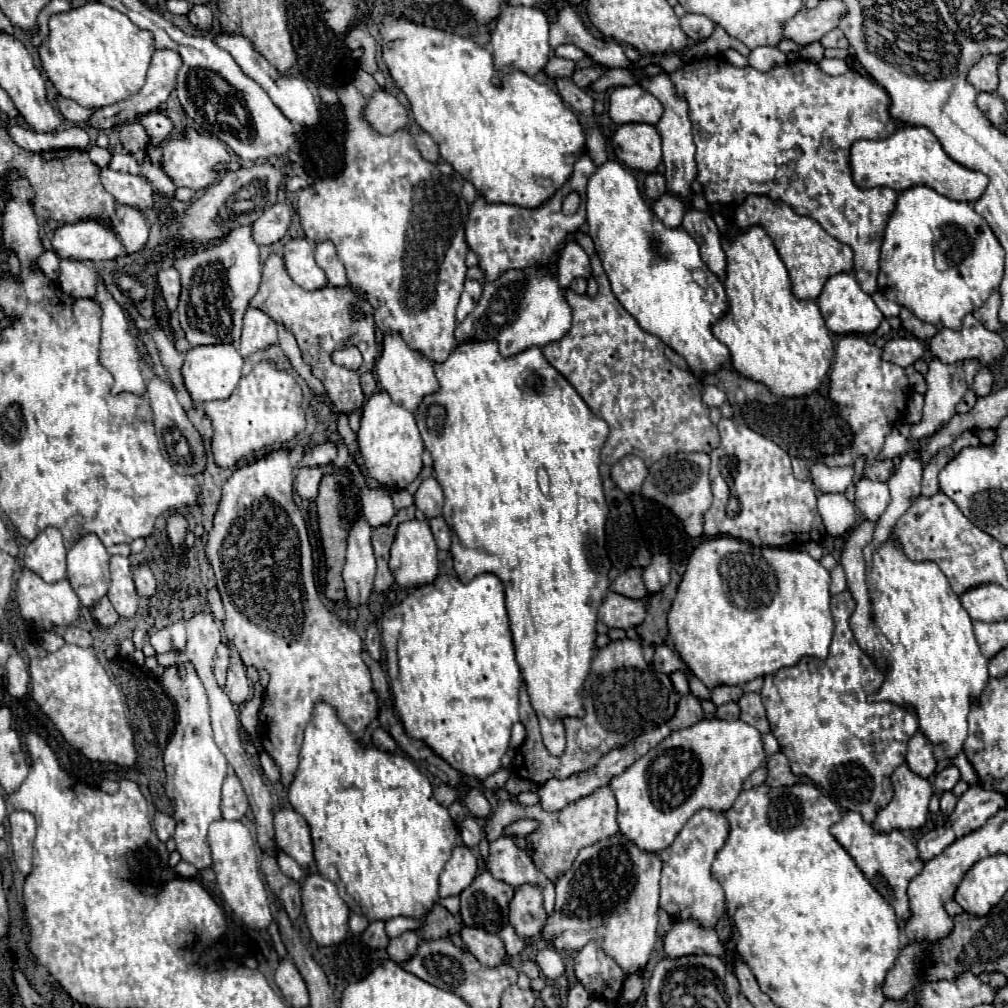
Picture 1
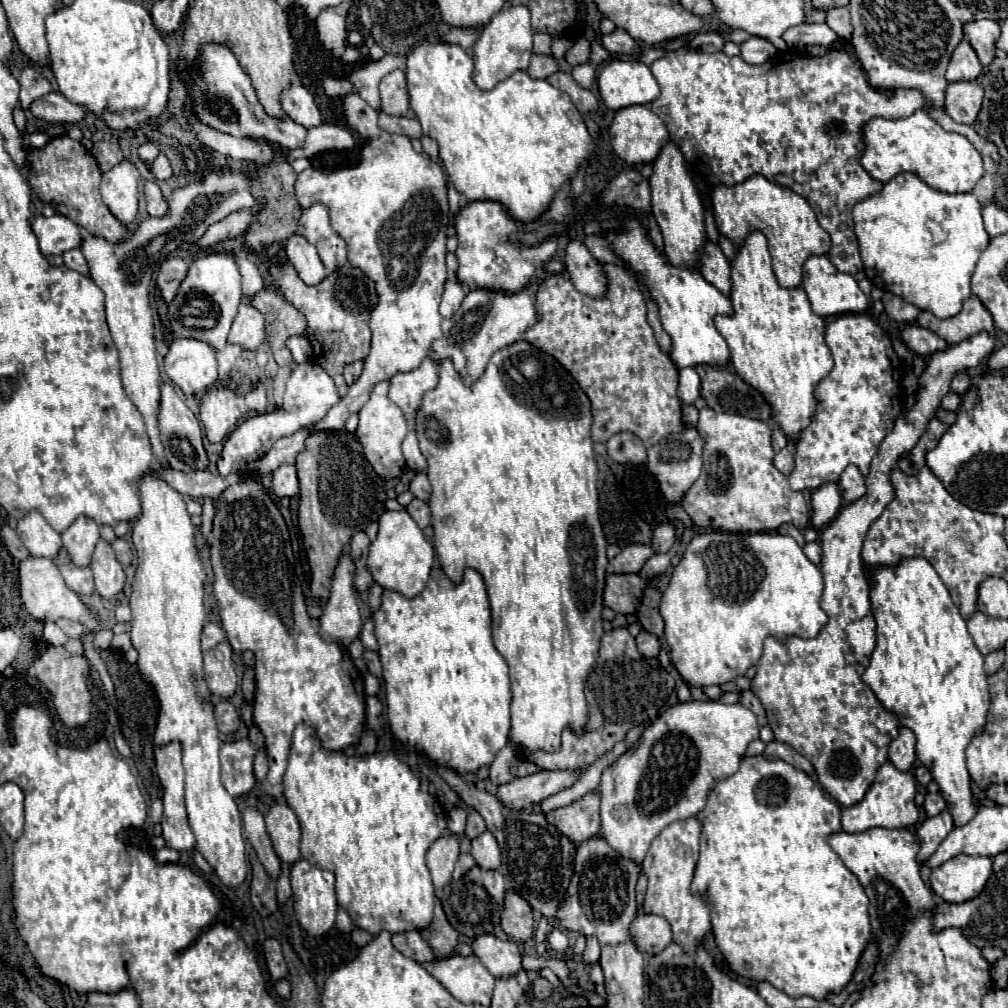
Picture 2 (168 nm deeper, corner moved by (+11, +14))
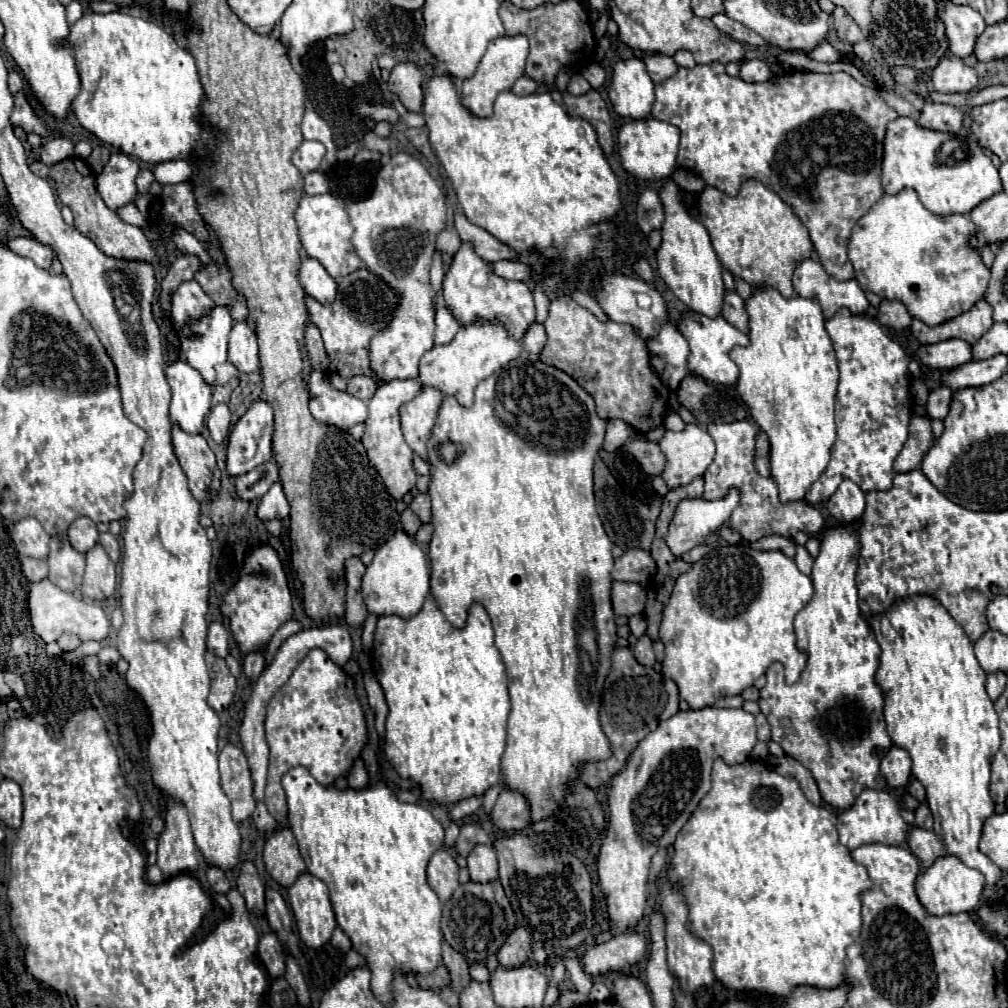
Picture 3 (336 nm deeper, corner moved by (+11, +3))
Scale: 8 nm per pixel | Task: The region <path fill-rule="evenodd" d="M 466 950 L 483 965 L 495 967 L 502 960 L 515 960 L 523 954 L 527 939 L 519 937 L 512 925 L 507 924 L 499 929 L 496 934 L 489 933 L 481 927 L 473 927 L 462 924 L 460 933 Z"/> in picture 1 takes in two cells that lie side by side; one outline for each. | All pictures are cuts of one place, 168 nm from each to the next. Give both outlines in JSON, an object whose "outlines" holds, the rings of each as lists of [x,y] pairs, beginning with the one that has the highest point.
{"outlines":[[[[462,924],[458,935],[463,940],[466,950],[487,967],[495,967],[502,960],[509,959],[503,941],[494,933],[489,933],[481,927]]],[[[507,924],[503,926],[496,935],[503,941],[509,959],[515,960],[513,957],[517,957],[517,955],[521,957],[524,948],[526,947],[527,939],[519,937],[519,934],[512,925]]]]}

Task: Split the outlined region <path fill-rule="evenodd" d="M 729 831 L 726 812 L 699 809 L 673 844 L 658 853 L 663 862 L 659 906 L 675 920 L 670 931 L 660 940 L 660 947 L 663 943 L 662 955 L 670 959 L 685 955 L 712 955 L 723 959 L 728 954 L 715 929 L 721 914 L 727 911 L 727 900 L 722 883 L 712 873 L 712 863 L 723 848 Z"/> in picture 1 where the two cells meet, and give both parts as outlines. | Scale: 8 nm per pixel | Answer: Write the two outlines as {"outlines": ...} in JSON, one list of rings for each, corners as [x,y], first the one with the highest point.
{"outlines":[[[[699,809],[694,813],[685,824],[685,827],[679,832],[675,841],[670,847],[666,847],[659,854],[663,868],[660,878],[660,900],[659,906],[662,910],[667,911],[674,920],[693,920],[704,925],[713,927],[721,918],[721,914],[727,911],[727,900],[725,899],[725,890],[723,885],[712,873],[712,863],[717,853],[721,851],[727,840],[730,831],[726,812],[714,811],[712,809]]],[[[690,919],[676,920],[670,931],[660,940],[662,955],[677,959],[685,955],[712,955],[724,958],[728,951],[721,941],[715,926],[705,927]]]]}

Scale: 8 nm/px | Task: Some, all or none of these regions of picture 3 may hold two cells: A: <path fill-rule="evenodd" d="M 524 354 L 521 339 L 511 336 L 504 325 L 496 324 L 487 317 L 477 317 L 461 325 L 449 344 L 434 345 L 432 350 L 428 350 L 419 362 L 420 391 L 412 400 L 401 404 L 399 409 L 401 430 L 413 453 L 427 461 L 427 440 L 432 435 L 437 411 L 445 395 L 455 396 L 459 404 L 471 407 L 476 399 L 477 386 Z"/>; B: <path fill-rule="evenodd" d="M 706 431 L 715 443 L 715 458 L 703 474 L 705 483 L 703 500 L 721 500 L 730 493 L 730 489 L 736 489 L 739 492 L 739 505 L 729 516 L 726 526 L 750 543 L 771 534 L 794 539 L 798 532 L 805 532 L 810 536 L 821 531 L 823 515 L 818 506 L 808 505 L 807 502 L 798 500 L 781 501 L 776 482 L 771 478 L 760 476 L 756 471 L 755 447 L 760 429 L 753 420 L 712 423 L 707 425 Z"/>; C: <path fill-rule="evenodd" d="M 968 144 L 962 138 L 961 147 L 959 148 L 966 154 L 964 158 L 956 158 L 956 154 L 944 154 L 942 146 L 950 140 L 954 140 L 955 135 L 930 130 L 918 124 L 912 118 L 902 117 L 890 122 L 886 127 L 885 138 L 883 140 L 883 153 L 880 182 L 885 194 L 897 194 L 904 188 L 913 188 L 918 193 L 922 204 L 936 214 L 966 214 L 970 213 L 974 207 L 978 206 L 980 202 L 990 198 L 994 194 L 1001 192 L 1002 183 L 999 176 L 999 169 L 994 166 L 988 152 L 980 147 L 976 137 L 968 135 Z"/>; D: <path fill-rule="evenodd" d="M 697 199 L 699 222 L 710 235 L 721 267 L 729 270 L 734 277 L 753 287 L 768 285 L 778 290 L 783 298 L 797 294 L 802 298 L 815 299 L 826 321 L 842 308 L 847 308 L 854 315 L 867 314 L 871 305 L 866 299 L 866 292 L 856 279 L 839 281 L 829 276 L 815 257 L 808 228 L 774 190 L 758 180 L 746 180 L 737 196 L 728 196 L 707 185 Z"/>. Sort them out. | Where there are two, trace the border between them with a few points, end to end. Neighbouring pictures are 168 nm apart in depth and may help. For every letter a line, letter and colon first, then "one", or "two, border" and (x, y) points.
A: two, border (421, 385), (427, 384), (437, 387), (445, 394)
B: one
C: one
D: two, border (814, 257), (804, 259), (793, 270), (791, 282), (796, 293)

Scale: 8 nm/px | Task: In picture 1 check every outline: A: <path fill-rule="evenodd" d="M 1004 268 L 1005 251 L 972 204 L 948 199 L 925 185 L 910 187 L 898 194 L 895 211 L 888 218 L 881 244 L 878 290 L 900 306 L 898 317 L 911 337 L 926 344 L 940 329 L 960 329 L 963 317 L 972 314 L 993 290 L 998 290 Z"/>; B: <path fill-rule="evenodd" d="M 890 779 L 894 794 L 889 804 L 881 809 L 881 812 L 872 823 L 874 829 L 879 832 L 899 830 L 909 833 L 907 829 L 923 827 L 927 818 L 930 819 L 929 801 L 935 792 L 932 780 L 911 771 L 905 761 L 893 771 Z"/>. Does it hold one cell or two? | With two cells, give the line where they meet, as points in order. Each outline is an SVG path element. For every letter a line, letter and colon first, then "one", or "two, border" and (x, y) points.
A: two, border (900, 308), (902, 306), (908, 308), (919, 318), (930, 322), (937, 330)
B: one

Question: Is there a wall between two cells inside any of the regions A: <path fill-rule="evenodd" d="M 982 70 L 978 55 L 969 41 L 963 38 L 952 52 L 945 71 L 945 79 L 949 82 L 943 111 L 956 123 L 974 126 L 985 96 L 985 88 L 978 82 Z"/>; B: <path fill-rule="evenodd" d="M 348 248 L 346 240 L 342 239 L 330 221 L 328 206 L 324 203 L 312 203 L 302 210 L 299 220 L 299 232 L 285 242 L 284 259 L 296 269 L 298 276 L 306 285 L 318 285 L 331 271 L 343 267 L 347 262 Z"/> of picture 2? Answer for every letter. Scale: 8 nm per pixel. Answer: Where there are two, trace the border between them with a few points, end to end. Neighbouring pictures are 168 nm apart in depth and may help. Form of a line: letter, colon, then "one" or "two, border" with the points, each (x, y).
A: two, border (977, 80), (963, 80), (949, 82)
B: two, border (297, 233), (301, 234), (317, 250), (317, 255), (328, 272)

